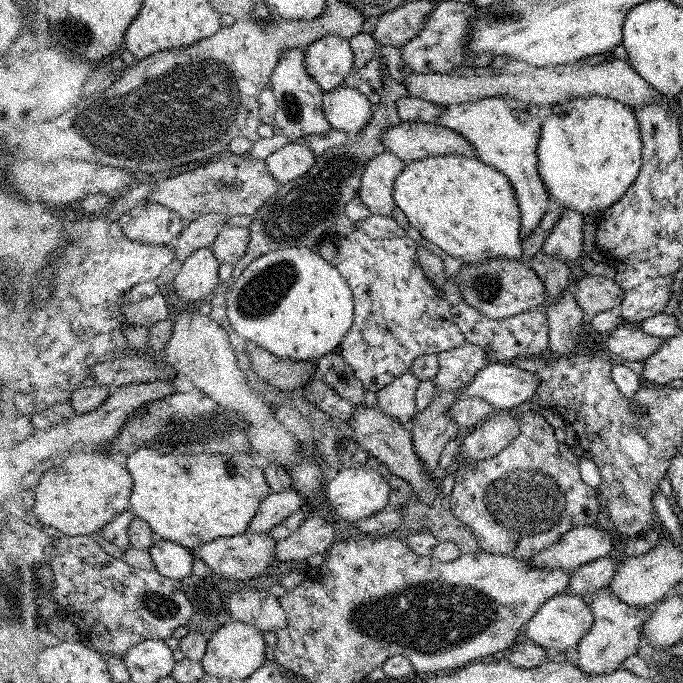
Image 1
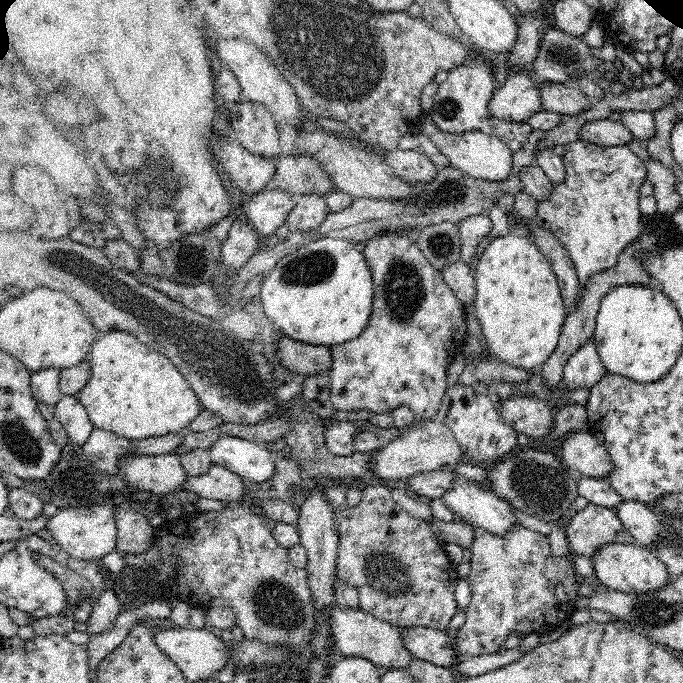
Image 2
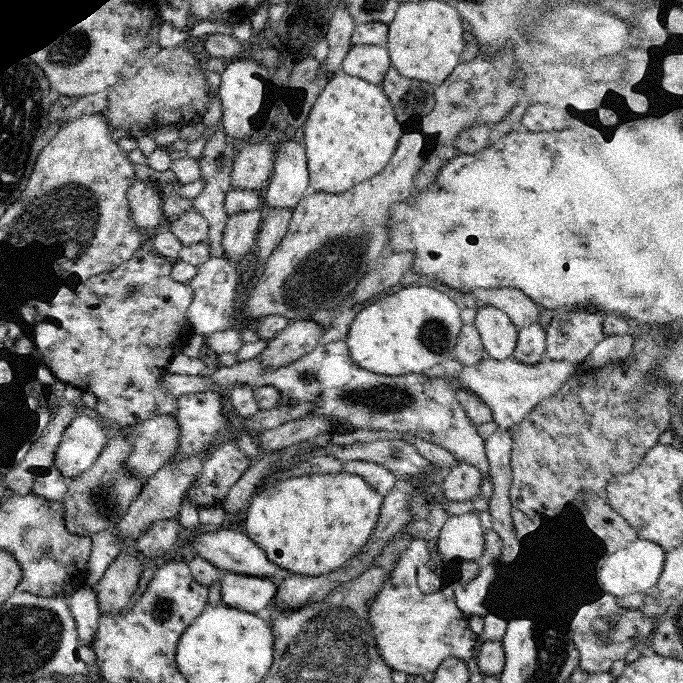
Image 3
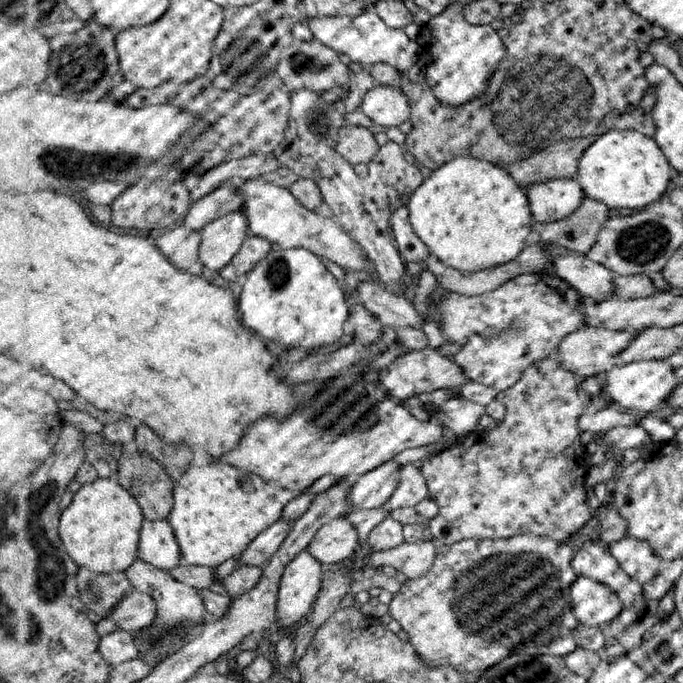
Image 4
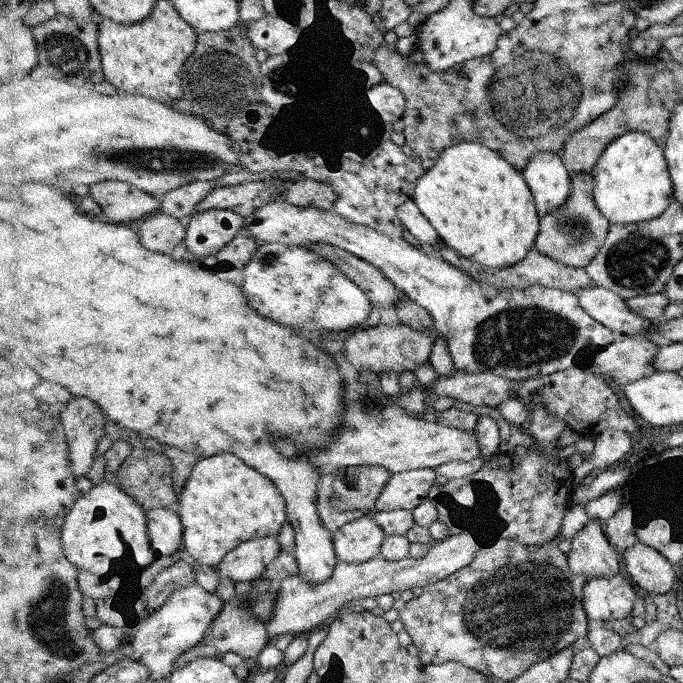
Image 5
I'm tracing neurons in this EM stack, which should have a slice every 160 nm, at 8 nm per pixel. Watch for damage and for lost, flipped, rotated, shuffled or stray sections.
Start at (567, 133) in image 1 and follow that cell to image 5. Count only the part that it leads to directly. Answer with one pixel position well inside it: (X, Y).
(633, 181)

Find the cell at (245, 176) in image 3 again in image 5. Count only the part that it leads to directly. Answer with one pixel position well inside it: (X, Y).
(361, 541)

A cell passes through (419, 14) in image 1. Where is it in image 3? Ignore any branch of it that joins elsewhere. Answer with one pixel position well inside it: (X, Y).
(450, 677)

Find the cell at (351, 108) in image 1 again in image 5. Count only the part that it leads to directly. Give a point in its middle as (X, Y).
(384, 102)

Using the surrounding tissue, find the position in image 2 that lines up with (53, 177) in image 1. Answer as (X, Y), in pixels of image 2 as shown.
(206, 29)

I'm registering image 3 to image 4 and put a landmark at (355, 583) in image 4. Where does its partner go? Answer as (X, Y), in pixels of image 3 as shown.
(189, 162)

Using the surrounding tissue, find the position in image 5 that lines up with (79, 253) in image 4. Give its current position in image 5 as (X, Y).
(69, 242)

